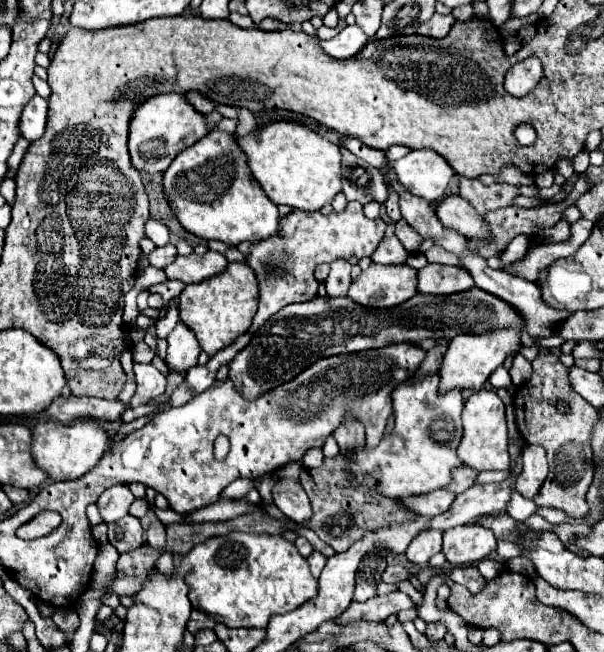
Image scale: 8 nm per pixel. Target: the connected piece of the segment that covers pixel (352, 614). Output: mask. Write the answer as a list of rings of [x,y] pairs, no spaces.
[[[394,591],[388,595],[376,595],[364,603],[352,601],[350,607],[338,619],[334,619],[334,623],[348,625],[352,621],[384,621],[388,615],[396,615],[398,611],[410,607],[414,607],[412,599],[402,591]]]

